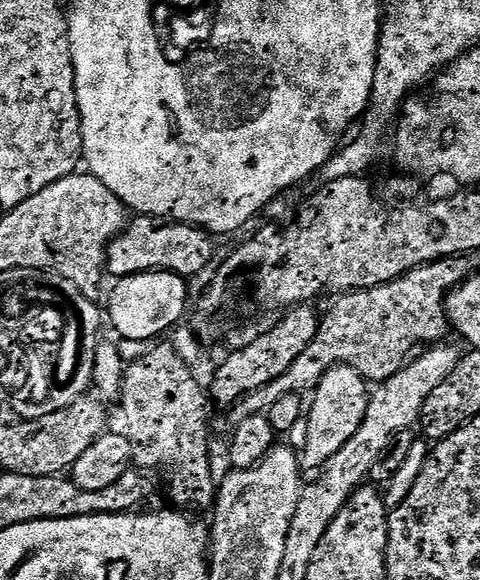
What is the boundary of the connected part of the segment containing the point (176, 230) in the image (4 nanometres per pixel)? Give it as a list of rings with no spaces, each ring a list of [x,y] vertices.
[[[136,216],[133,219],[108,246],[106,270],[111,277],[113,274],[113,279],[128,278],[131,274],[149,274],[151,270],[165,270],[179,278],[192,280],[195,274],[213,265],[213,239],[199,226],[173,222],[167,218]]]

